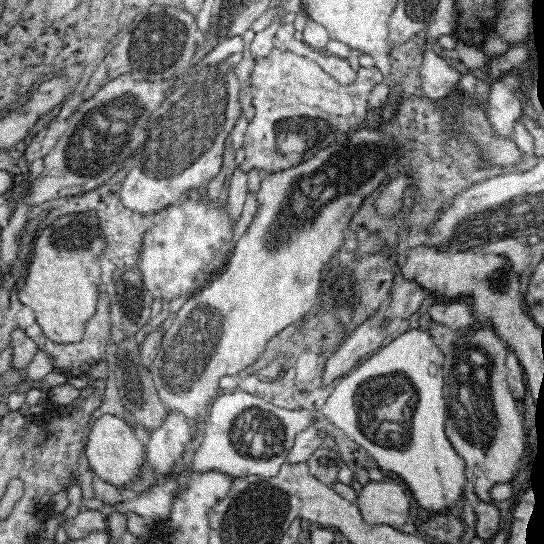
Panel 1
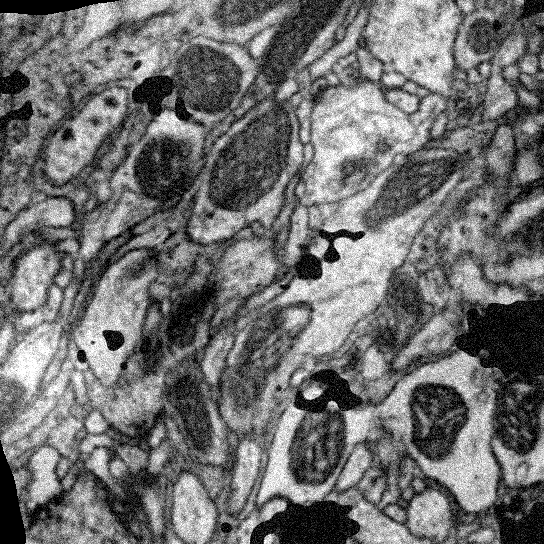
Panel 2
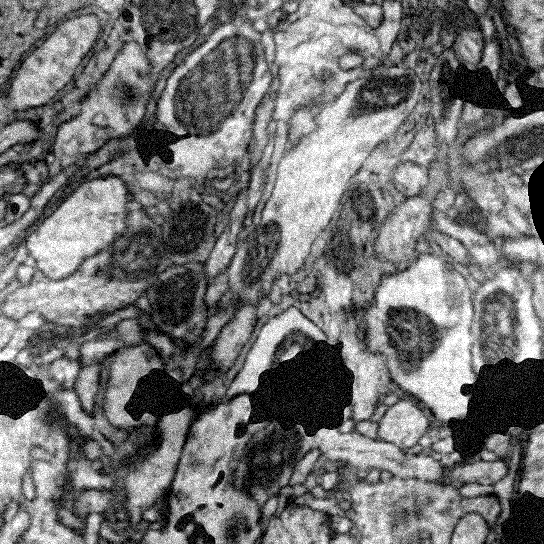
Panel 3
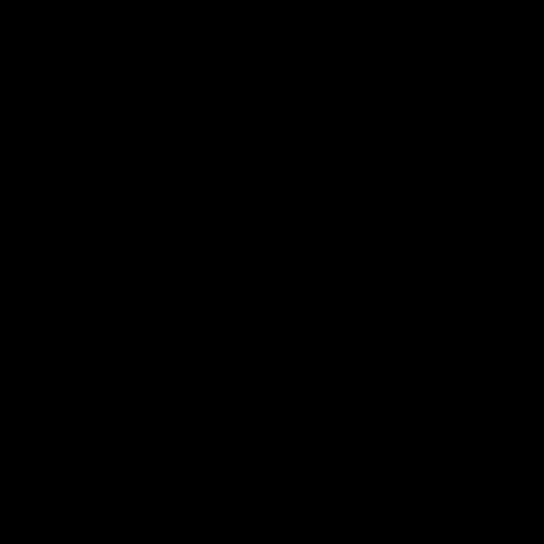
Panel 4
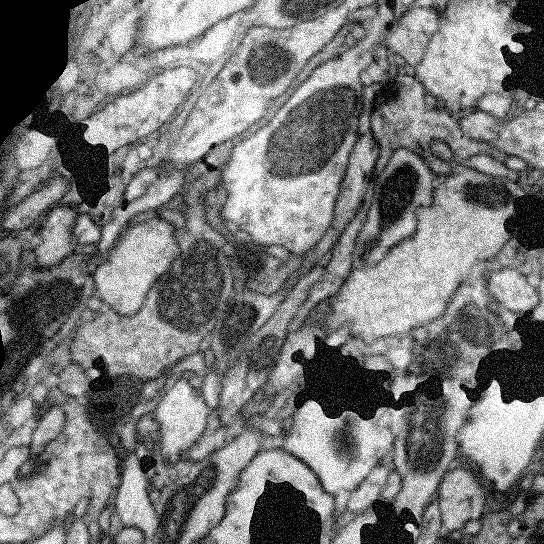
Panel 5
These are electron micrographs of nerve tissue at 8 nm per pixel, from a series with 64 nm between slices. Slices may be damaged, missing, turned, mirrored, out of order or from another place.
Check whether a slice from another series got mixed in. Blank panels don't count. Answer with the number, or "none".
none

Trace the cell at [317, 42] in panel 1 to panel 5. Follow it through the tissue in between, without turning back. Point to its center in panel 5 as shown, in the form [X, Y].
[416, 28]

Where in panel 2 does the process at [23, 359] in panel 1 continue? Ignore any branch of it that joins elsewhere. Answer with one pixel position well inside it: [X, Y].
[78, 380]

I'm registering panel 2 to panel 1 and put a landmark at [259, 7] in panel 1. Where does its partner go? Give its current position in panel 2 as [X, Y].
[318, 49]

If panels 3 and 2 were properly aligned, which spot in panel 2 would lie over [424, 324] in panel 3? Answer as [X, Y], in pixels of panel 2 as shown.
[449, 401]

